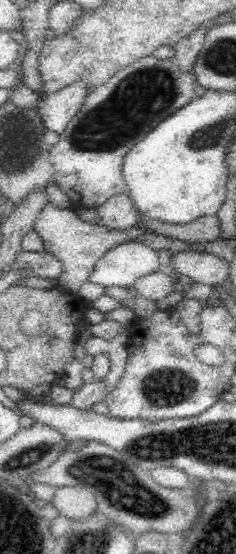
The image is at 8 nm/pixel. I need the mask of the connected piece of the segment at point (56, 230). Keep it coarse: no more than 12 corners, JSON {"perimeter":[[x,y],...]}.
{"perimeter":[[50,203],[33,229],[62,264],[59,284],[75,294],[97,261],[142,242],[140,225],[108,229]]}

